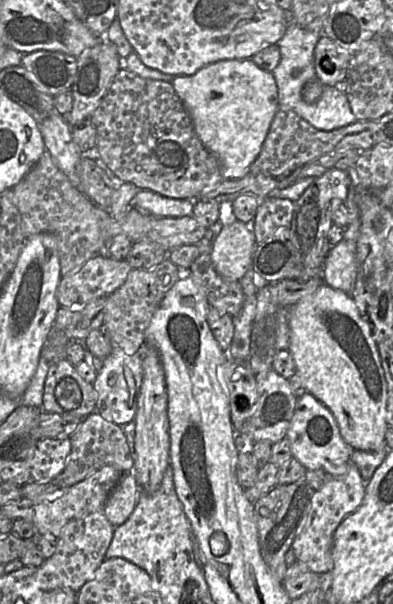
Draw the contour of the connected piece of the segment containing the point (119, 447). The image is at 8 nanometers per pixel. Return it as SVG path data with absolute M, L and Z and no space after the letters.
M98 412L83 419L79 427L69 436L71 453L68 456L64 470L47 483L29 481L22 486L22 497L35 502L54 499L67 488L81 482L89 475L104 466L111 465L123 473L131 472L134 468L134 459L130 452L123 427L106 420Z

